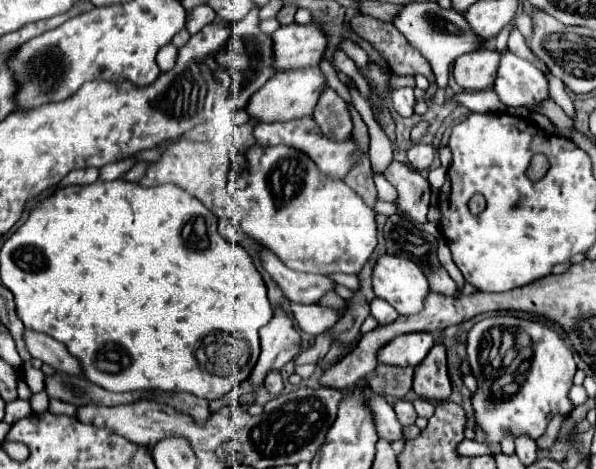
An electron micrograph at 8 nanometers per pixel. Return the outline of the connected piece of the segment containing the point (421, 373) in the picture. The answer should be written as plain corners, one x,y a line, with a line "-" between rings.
433,345
431,353
427,353
425,361
415,367
413,391
423,399
445,401
451,395
451,379
447,373
445,347

